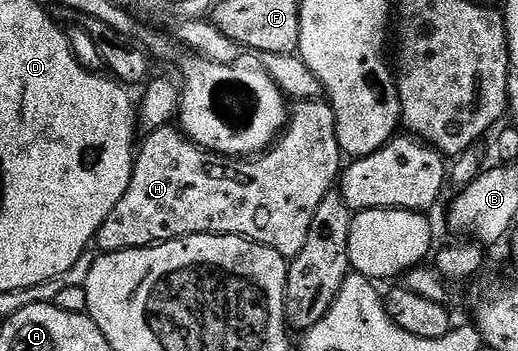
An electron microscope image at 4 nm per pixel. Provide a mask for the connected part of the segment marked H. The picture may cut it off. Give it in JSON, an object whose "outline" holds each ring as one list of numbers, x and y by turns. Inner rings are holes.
{"outline":[[325,99,293,101,281,136,252,159,211,153,200,145,194,145,183,136,180,128,172,124,144,134,143,140,145,142,142,145,140,142,136,150,131,183,123,199,115,203,115,211,107,215,103,227,99,227,97,232,95,245,101,253,146,249,149,245,160,245,162,241,187,235,222,233,228,237,245,237,279,251,283,258,291,259,303,251,307,231,311,231,311,219,315,219,315,211,319,203,323,203,323,195,338,184,343,172,343,154,335,135,335,115]]}

